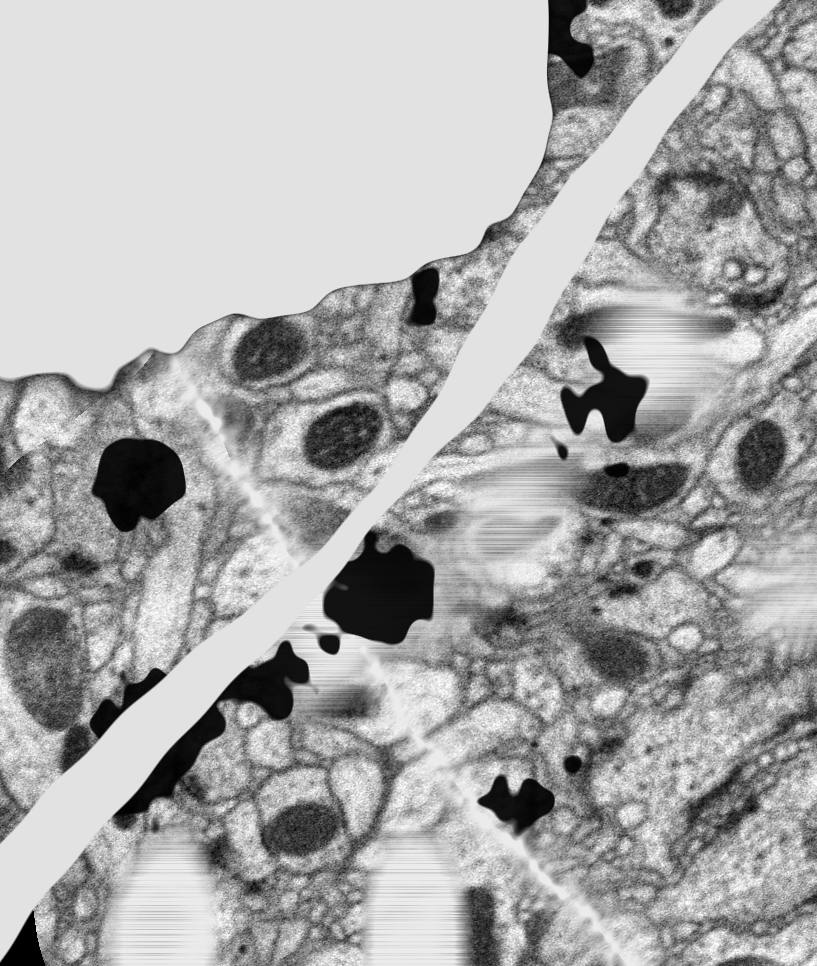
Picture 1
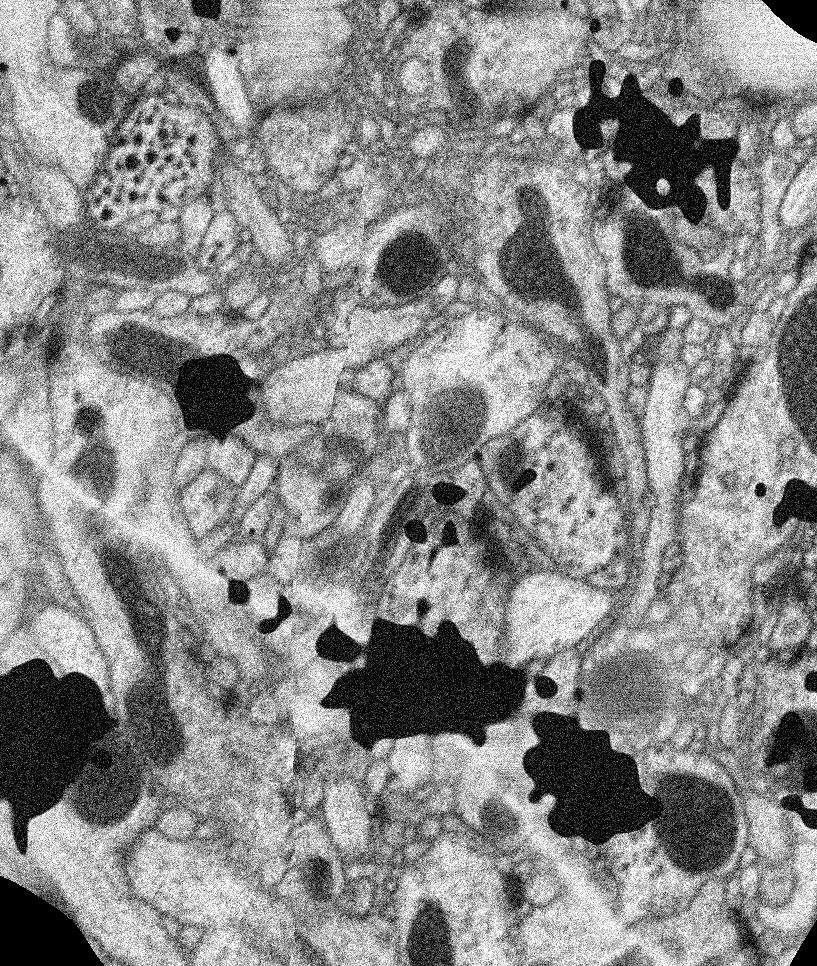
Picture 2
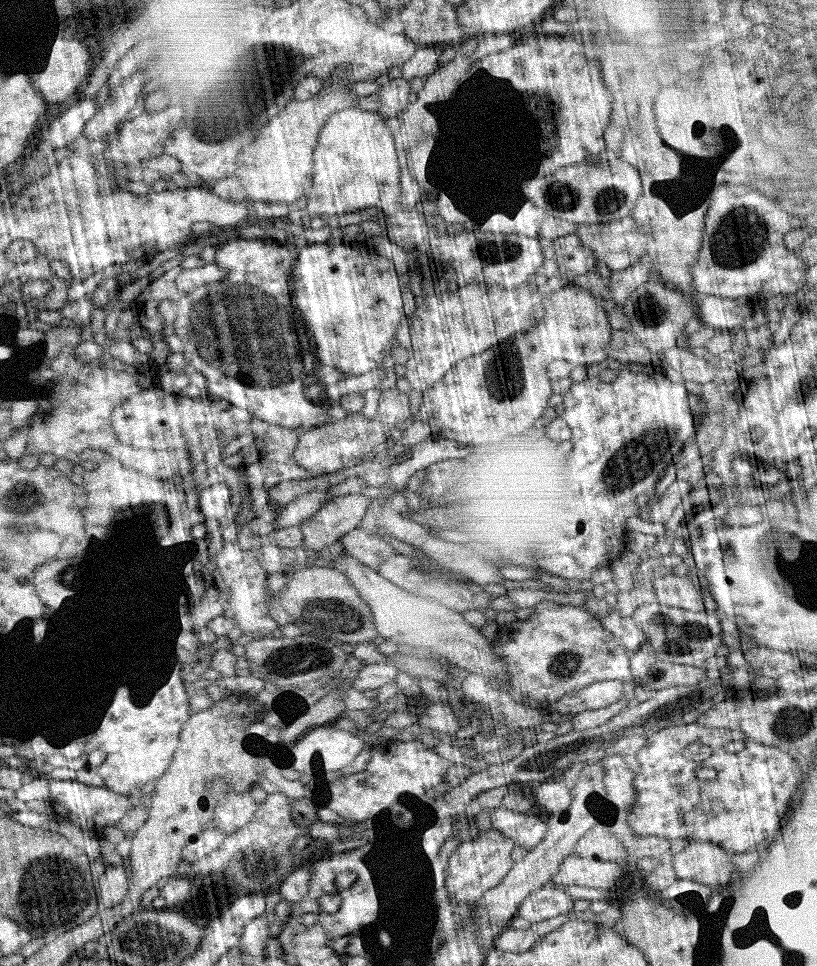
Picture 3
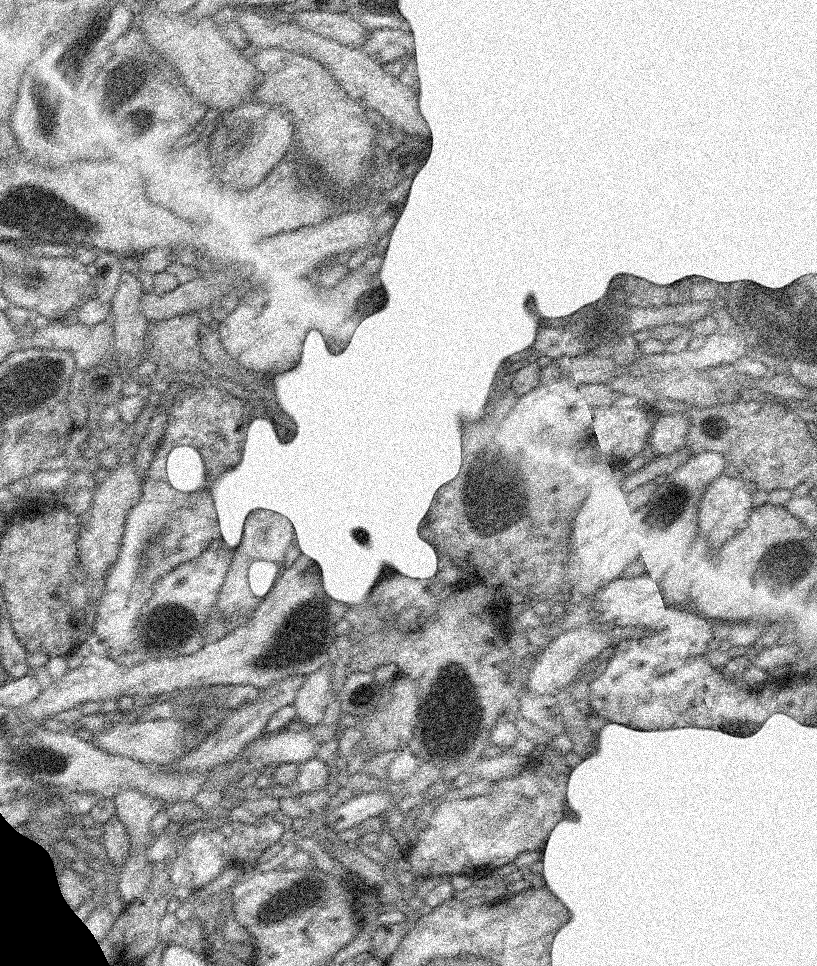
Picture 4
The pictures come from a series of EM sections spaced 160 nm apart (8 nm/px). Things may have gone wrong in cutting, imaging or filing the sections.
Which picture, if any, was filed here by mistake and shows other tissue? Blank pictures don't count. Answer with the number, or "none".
3

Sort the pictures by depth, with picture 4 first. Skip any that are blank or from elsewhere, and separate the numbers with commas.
4, 1, 2

